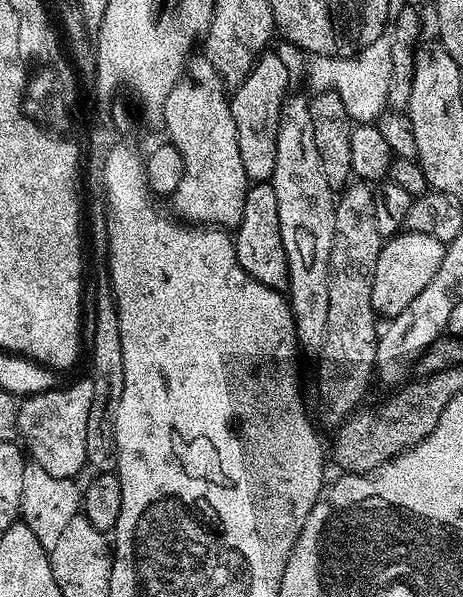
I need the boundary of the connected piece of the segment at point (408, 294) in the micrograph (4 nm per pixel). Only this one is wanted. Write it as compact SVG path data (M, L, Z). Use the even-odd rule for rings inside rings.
M401 231L389 237L376 260L372 280L371 306L375 315L391 320L401 314L407 306L432 282L432 278L442 266L447 245L424 232Z

